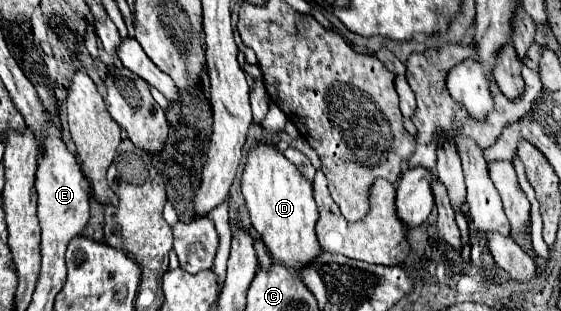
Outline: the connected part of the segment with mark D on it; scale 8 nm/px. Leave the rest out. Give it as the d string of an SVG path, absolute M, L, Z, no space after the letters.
M255 140L251 144L241 176L241 192L251 216L251 226L275 260L299 272L301 266L311 264L319 256L321 246L317 244L315 236L319 214L313 200L313 186L307 182L307 178L303 178L303 174L299 174L293 162L283 158L283 152L279 152L277 146L263 140Z

